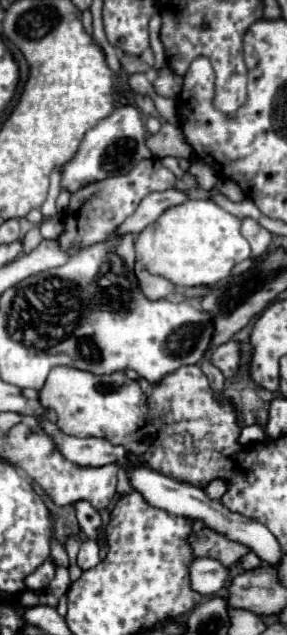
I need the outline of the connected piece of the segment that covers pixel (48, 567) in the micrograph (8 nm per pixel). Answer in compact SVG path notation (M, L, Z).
M47 559L43 565L39 565L27 579L25 579L25 585L31 589L31 591L41 591L45 589L51 579L55 575L55 563L51 559Z

